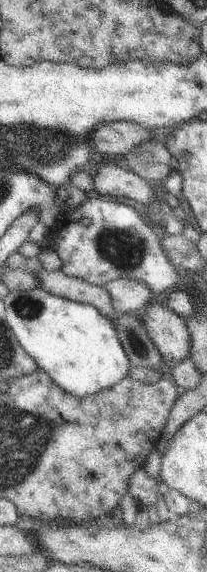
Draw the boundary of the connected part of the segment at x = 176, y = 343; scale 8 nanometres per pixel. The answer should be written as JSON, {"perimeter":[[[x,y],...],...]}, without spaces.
{"perimeter":[[[162,300],[151,303],[140,313],[164,365],[173,367],[190,357],[190,332],[183,318],[171,312]]]}

